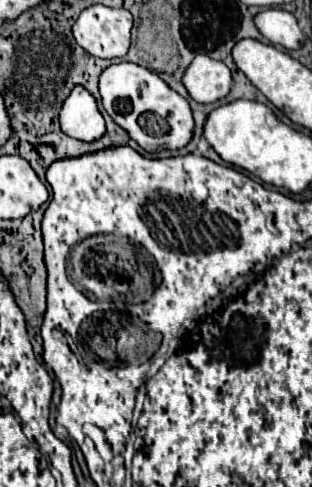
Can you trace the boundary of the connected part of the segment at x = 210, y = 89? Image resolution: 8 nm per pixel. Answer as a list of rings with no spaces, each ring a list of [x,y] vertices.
[[[196,55],[184,71],[182,83],[194,101],[214,103],[228,95],[232,73],[224,63],[214,61],[208,55]]]

